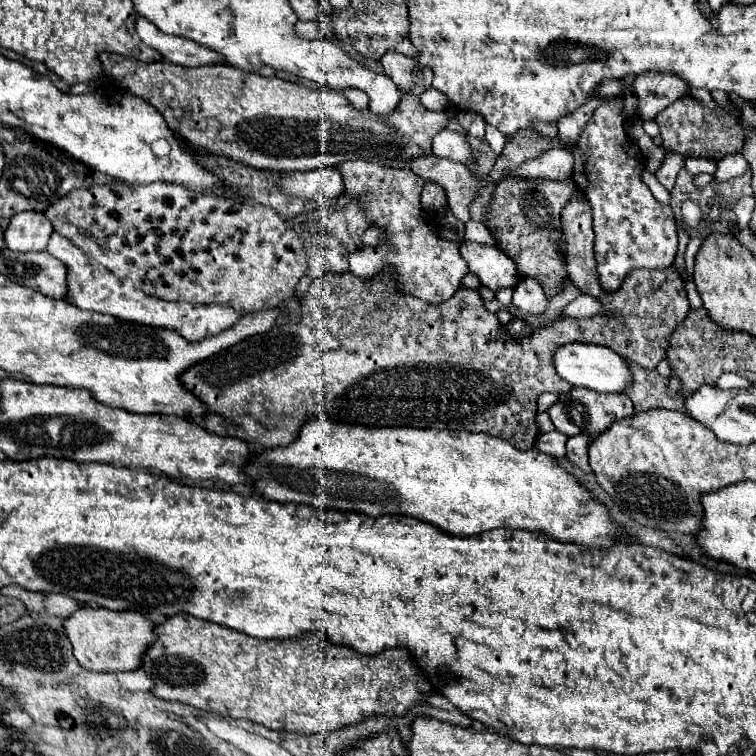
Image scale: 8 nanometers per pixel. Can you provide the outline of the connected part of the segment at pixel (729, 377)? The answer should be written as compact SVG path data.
M724 373L716 382L716 386L722 389L750 388L752 384L744 377L734 373Z

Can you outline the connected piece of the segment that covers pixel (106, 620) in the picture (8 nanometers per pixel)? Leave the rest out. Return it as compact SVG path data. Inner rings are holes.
M82 606L64 620L64 634L74 648L74 658L86 670L124 672L140 666L142 652L154 642L154 622L136 612L114 612L104 608Z

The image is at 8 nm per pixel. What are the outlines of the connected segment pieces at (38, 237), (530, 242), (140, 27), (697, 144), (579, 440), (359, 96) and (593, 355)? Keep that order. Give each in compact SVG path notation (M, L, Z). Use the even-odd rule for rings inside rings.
M42 212L14 214L4 232L6 246L16 252L42 252L50 240L52 224Z
M510 178L498 182L488 206L486 206L486 226L496 240L496 246L512 258L520 276L534 278L540 282L548 298L558 296L568 280L566 258L560 246L562 240L562 210L576 194L574 182L554 182L554 180L532 180L532 178Z
M136 16L134 28L140 40L152 50L156 50L164 62L178 64L178 66L204 66L204 64L220 62L220 58L216 58L212 50L204 50L204 46L196 46L186 38L168 36L156 30L152 22L148 22L144 16Z
M692 96L676 100L672 106L668 106L656 116L662 134L662 146L682 156L710 158L710 160L720 160L728 154L740 152L740 146L744 144L744 132L740 130L740 122L728 114L732 108L734 106L726 106L724 110L712 112L702 104L698 104Z
M578 434L578 436L572 436L568 438L566 442L566 458L578 466L582 472L590 472L590 466L588 466L588 442L590 442L590 436L586 434Z
M348 88L346 92L344 92L344 96L348 98L348 102L350 102L350 106L352 106L354 110L358 110L358 112L368 112L370 100L368 100L368 96L366 96L364 92L360 92L360 90L356 88Z
M570 342L560 346L554 352L554 368L560 378L564 378L570 386L590 388L594 392L622 392L630 384L630 368L614 350L598 344Z

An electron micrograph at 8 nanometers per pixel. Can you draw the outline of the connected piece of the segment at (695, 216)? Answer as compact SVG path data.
M694 200L682 202L680 212L682 212L682 224L684 224L688 230L696 228L696 226L700 224L700 220L702 220L702 210L700 210L698 202L694 202Z

